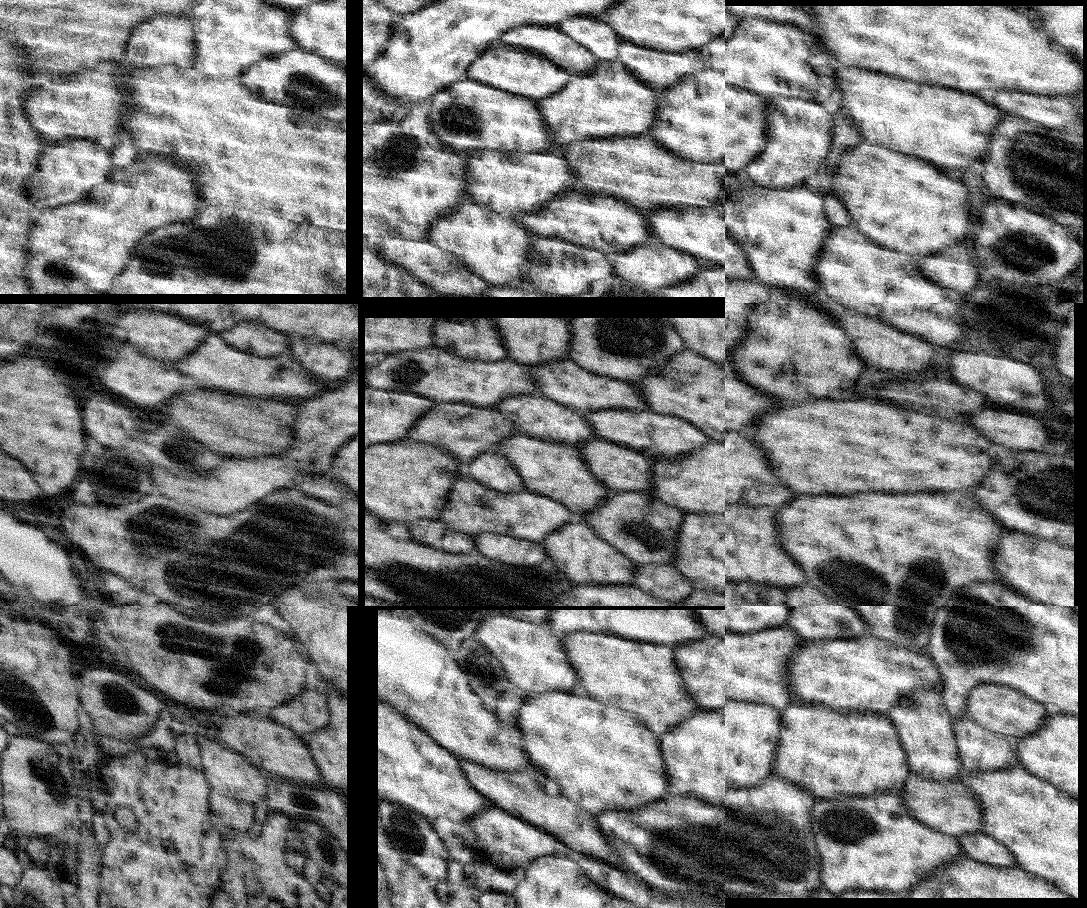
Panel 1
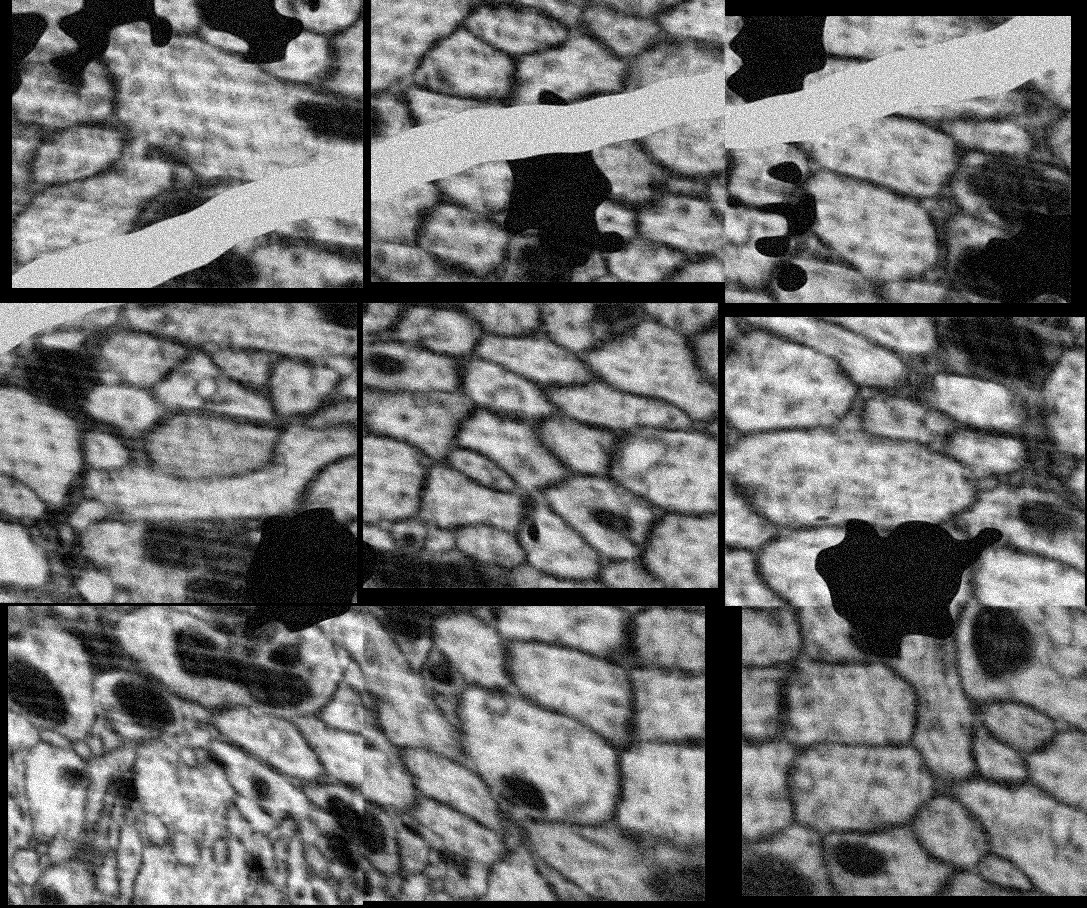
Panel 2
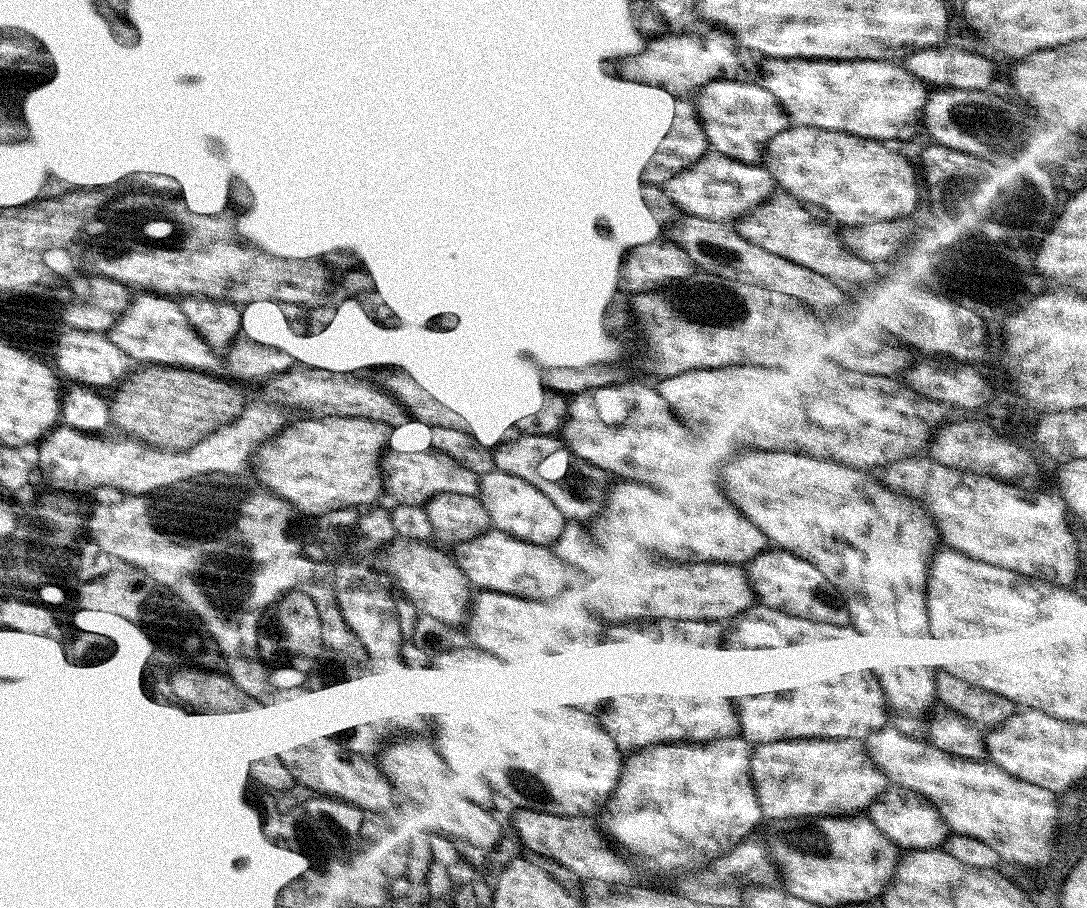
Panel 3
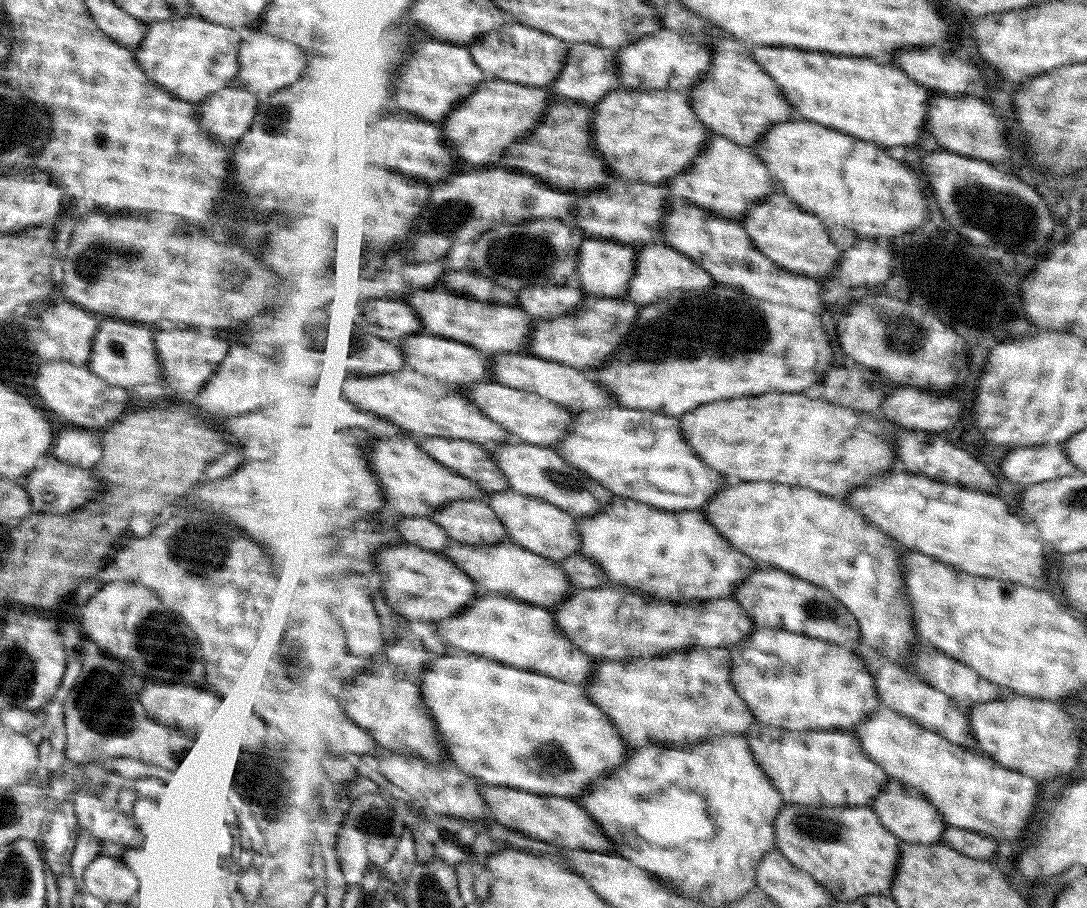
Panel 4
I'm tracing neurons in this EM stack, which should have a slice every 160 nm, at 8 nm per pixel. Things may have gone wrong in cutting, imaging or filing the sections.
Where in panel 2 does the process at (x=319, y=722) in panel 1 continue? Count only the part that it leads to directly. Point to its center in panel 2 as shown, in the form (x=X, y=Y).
(x=349, y=713)

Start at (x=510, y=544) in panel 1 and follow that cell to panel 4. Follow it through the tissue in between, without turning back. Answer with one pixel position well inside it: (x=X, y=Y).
(x=469, y=522)

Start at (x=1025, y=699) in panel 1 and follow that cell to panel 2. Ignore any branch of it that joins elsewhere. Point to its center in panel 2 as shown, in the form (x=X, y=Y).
(x=1018, y=725)

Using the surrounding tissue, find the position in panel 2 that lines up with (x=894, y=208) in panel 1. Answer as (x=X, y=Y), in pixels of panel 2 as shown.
(x=889, y=237)

